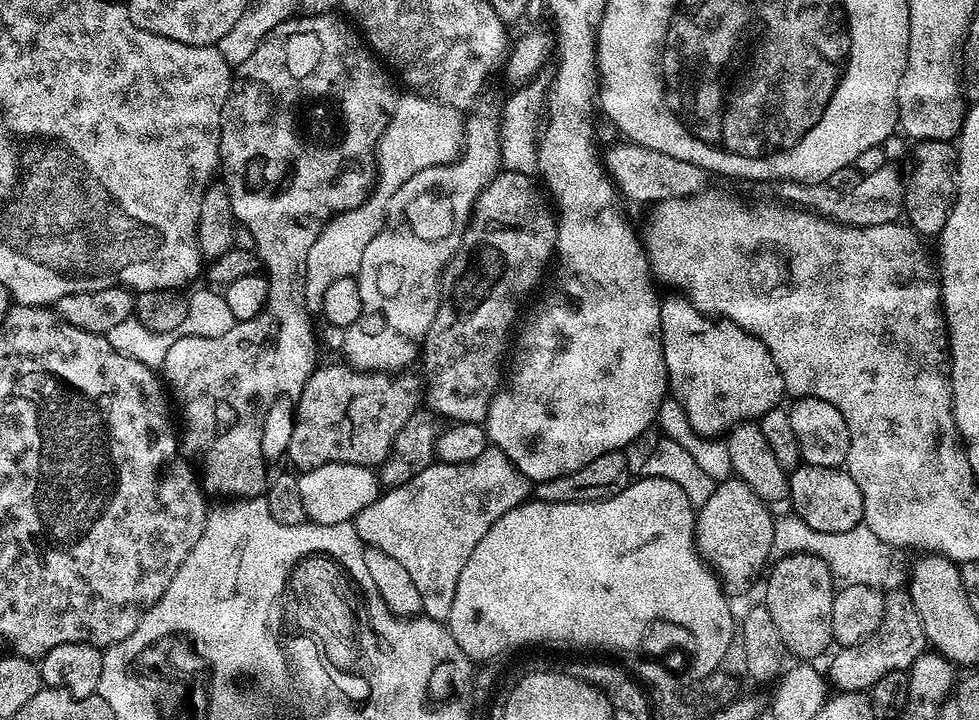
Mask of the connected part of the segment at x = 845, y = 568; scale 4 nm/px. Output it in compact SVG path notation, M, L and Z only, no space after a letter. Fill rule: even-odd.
M794 514L787 515L782 518L779 517L774 526L772 551L777 557L796 554L817 556L822 562L826 562L833 577L841 585L857 584L871 588L880 588L883 585L883 580L888 576L888 552L890 553L890 548L889 545L882 542L882 538L878 538L878 534L874 534L874 530L870 530L861 523L854 526L854 530L830 534L806 526L806 522L802 522Z

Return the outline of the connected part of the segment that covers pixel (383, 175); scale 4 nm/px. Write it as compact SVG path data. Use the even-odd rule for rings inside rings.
M408 94L399 101L396 111L388 118L384 137L378 149L378 181L369 197L357 208L339 212L328 221L328 225L318 234L306 262L308 279L309 309L319 309L322 294L326 294L338 278L355 276L362 266L362 250L366 242L374 239L384 225L384 215L388 212L388 203L406 181L418 174L418 170L433 168L439 164L450 164L458 160L464 147L465 117L461 109L448 104L439 104L427 96ZM461 116L461 117L460 117Z

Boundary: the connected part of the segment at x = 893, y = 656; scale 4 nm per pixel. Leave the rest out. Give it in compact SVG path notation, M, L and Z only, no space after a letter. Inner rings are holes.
M907 591L888 592L884 601L884 617L882 626L870 634L860 644L849 648L837 647L831 653L832 661L826 667L826 676L831 687L837 693L863 692L867 693L887 672L908 672L912 663L926 651L928 639L920 621L920 615L912 604L912 597Z

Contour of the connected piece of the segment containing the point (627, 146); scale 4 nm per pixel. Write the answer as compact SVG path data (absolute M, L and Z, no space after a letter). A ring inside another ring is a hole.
M620 142L608 153L603 153L602 163L616 191L625 201L637 200L640 204L655 206L662 200L673 200L695 195L705 189L706 173L703 168L694 166L694 162L682 162L682 158L670 158L659 150L650 150L641 144Z

